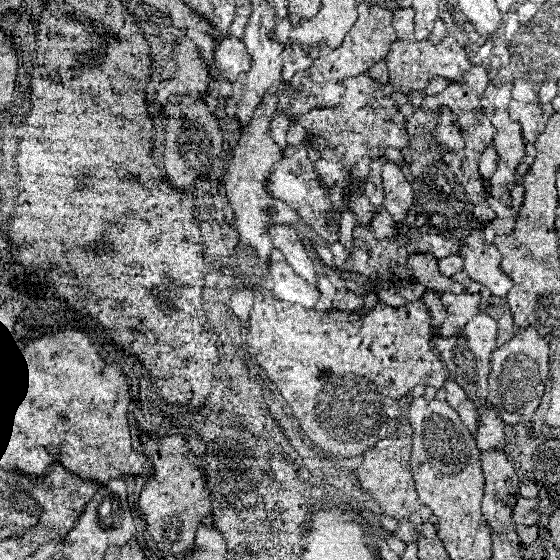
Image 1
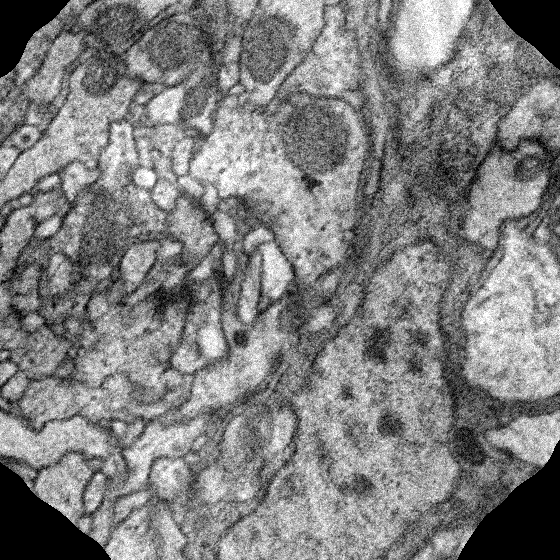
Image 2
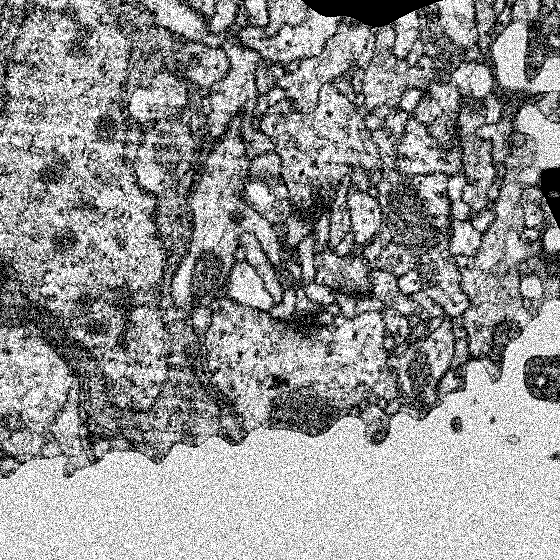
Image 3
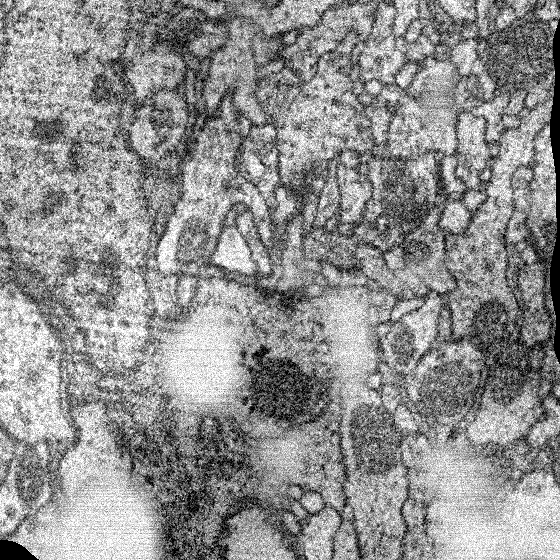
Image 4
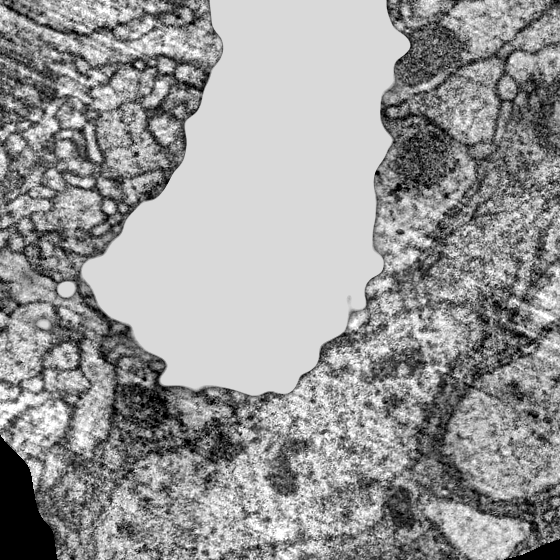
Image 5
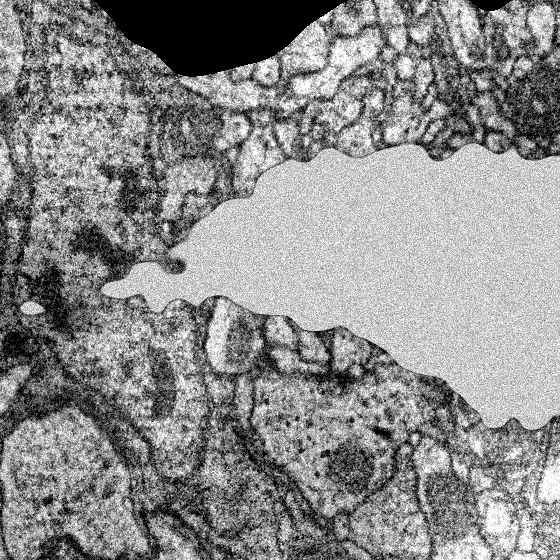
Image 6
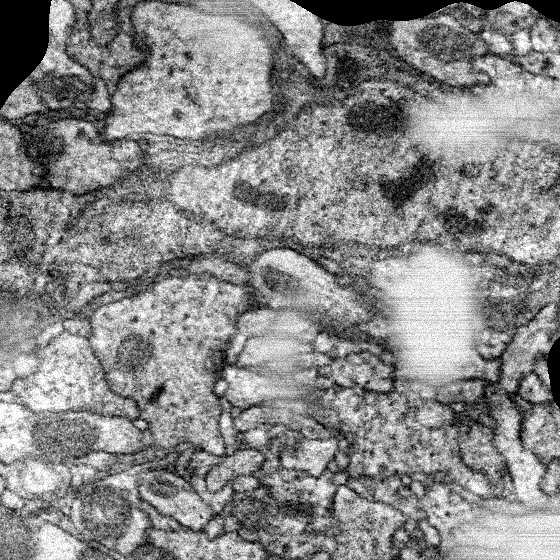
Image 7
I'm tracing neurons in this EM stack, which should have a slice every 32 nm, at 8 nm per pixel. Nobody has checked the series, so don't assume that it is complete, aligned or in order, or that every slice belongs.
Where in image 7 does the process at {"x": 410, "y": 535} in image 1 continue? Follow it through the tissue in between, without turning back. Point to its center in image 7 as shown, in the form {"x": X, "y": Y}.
{"x": 26, "y": 364}

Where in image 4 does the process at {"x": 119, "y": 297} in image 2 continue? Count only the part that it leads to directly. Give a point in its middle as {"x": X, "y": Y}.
{"x": 349, "y": 159}

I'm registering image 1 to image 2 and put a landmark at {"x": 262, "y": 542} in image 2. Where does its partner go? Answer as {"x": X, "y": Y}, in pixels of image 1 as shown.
{"x": 117, "y": 74}

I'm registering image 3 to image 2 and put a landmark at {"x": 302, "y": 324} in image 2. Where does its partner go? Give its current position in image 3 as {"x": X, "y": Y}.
{"x": 196, "y": 265}

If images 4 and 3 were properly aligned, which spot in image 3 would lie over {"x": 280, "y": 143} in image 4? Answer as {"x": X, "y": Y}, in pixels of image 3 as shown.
{"x": 287, "y": 172}

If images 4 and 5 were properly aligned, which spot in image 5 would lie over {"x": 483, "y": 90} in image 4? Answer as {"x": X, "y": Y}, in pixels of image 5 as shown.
{"x": 64, "y": 103}

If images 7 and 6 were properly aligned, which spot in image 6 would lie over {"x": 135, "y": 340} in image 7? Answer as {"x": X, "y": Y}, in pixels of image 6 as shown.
{"x": 337, "y": 468}

